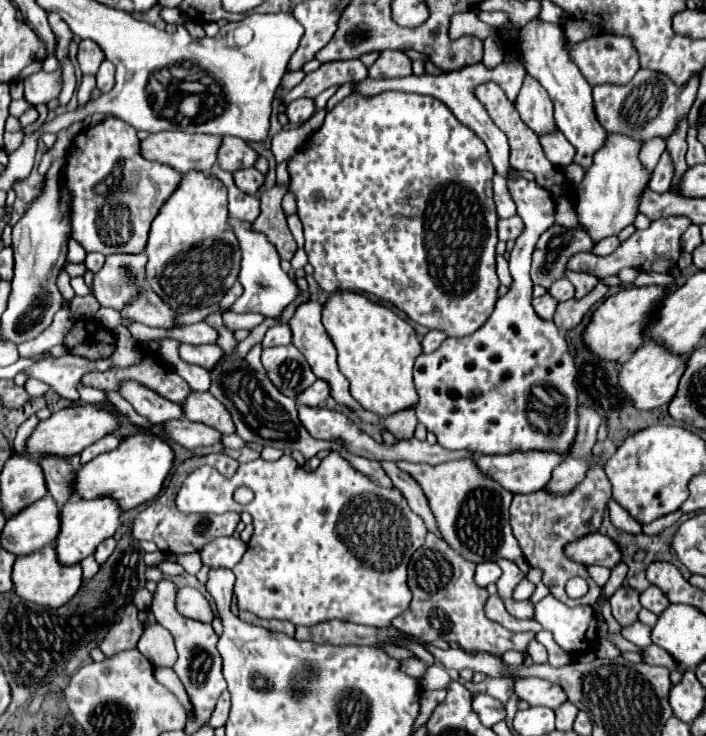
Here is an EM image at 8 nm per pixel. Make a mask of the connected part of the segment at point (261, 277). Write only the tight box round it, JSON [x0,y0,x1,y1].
[231,220,301,320]

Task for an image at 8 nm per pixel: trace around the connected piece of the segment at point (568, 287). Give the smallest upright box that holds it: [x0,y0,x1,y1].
[549,278,575,302]

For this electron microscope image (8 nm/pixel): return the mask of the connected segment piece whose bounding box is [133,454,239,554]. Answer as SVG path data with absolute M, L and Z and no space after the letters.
M205 454L205 456L193 456L187 458L185 462L181 462L175 472L171 474L171 480L167 484L167 488L153 500L153 504L149 504L143 512L137 514L137 518L133 520L133 536L137 540L151 540L157 544L157 548L161 552L167 554L187 554L187 552L199 552L203 544L207 544L209 540L217 538L217 536L231 536L235 532L235 526L239 522L239 514L237 512L225 512L225 514L215 514L215 516L199 516L199 514L191 514L185 516L175 508L175 496L183 484L183 480L197 470L199 466L209 464L213 468L217 468L219 472L223 472L225 476L231 476L239 464L233 462L233 458L229 458L227 454Z

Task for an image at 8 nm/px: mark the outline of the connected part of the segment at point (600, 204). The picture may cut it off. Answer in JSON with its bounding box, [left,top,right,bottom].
[575,134,651,242]

